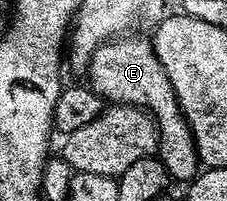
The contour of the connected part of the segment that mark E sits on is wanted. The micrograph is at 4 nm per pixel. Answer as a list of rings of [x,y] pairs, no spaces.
[[[119,36],[106,45],[96,48],[96,52],[90,57],[88,85],[107,103],[137,106],[154,119],[154,125],[158,127],[156,154],[162,159],[171,179],[178,181],[179,178],[183,184],[186,184],[198,177],[200,173],[198,149],[190,125],[176,100],[172,80],[168,78],[168,72],[164,72],[154,51],[153,41],[149,37]]]

